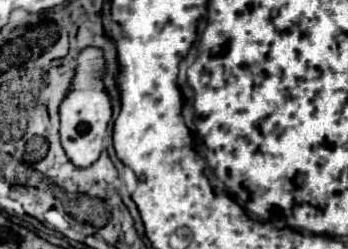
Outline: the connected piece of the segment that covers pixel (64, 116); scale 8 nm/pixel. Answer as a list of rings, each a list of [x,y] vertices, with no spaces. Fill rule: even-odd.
[[[85,48],[79,56],[75,82],[69,92],[69,96],[61,104],[61,144],[67,152],[67,158],[77,168],[87,168],[93,162],[99,160],[99,154],[103,152],[103,138],[107,132],[107,124],[111,118],[111,98],[103,90],[103,72],[101,72],[101,52],[97,48]]]

